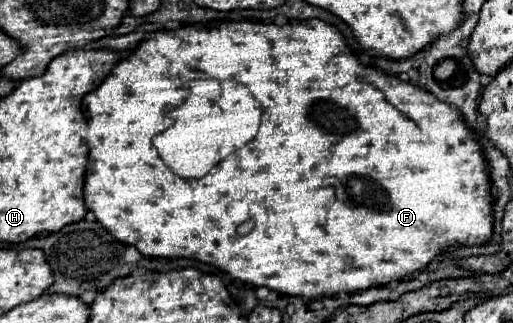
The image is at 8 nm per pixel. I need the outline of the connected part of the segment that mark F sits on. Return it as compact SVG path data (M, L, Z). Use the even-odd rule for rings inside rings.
M305 20L299 24L289 22L283 28L275 24L267 26L259 22L219 22L219 28L193 24L193 26L183 26L179 30L147 34L147 40L139 44L133 56L121 60L113 68L111 76L103 80L103 84L83 98L83 106L89 116L87 144L91 158L91 166L85 178L87 208L95 212L97 220L119 242L135 246L145 256L191 258L211 264L231 274L233 278L241 280L243 284L255 288L267 286L287 296L319 298L319 296L335 296L335 292L353 294L373 286L387 286L389 282L401 282L409 278L413 272L427 268L435 258L439 258L451 246L457 244L483 246L491 240L493 234L493 202L491 202L489 170L483 156L483 148L473 138L473 132L465 126L463 114L455 106L437 100L431 92L423 88L417 88L409 82L401 82L397 76L387 74L383 70L363 66L347 46L347 42L343 40L341 32L323 20Z

